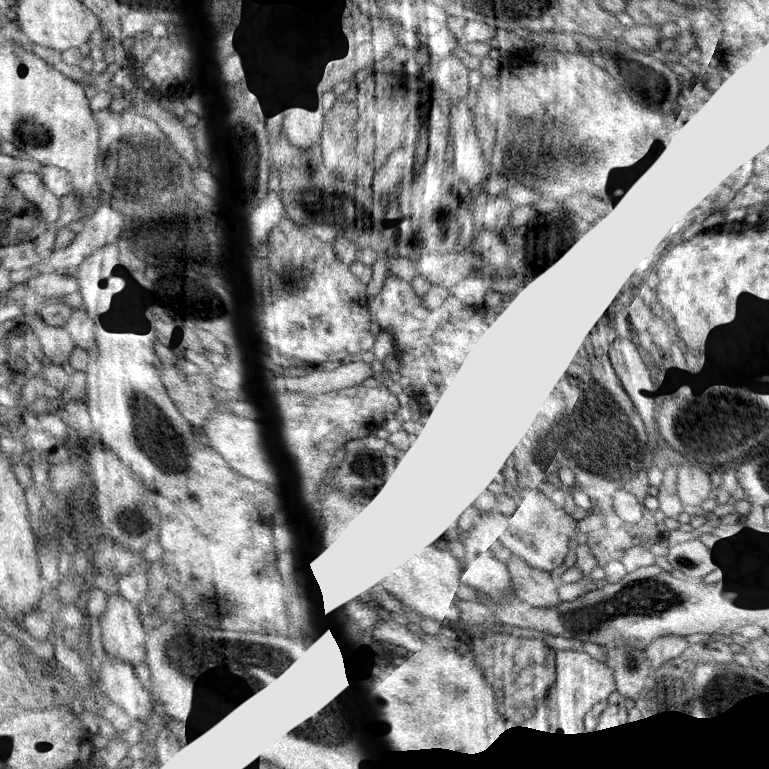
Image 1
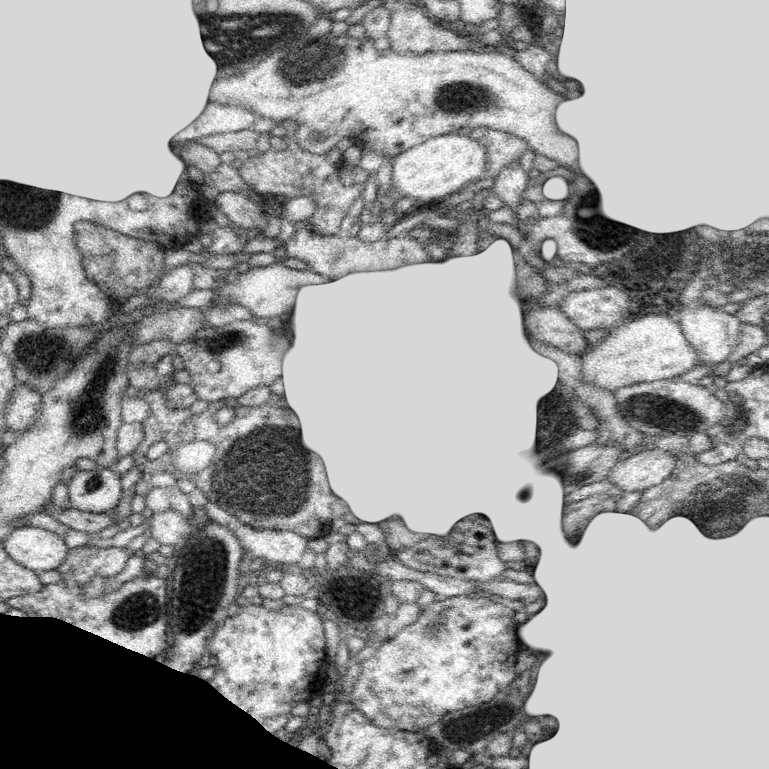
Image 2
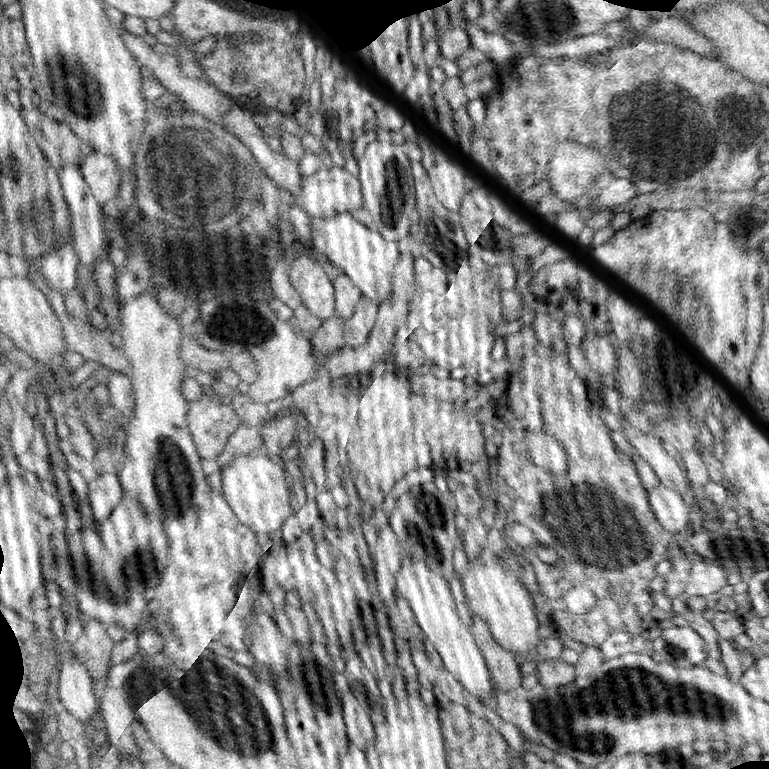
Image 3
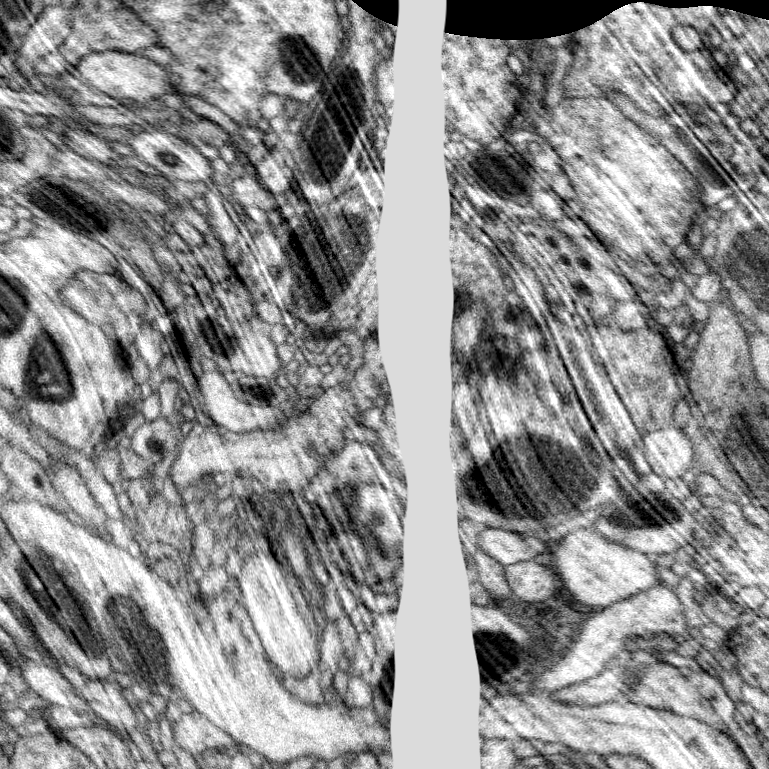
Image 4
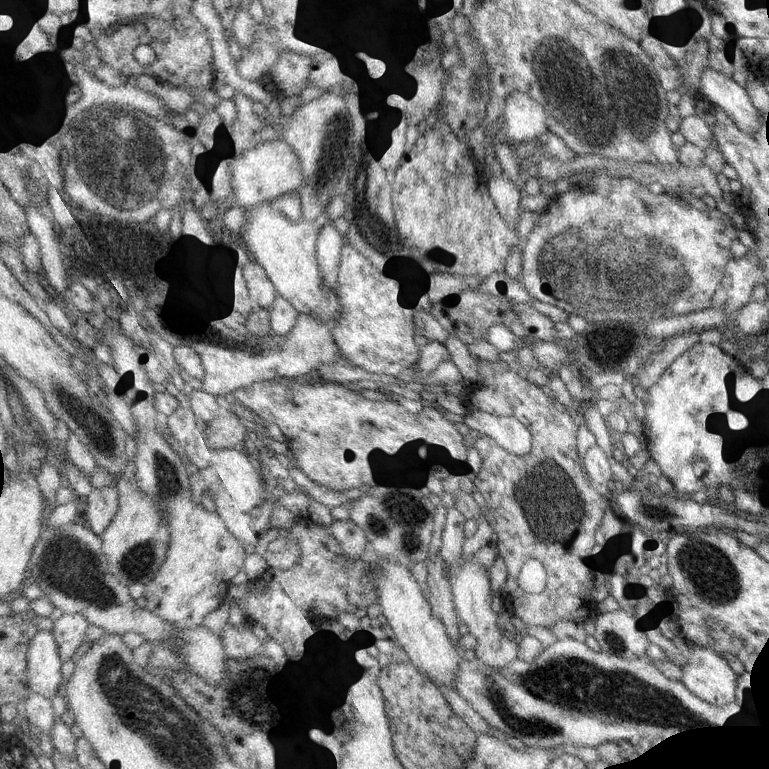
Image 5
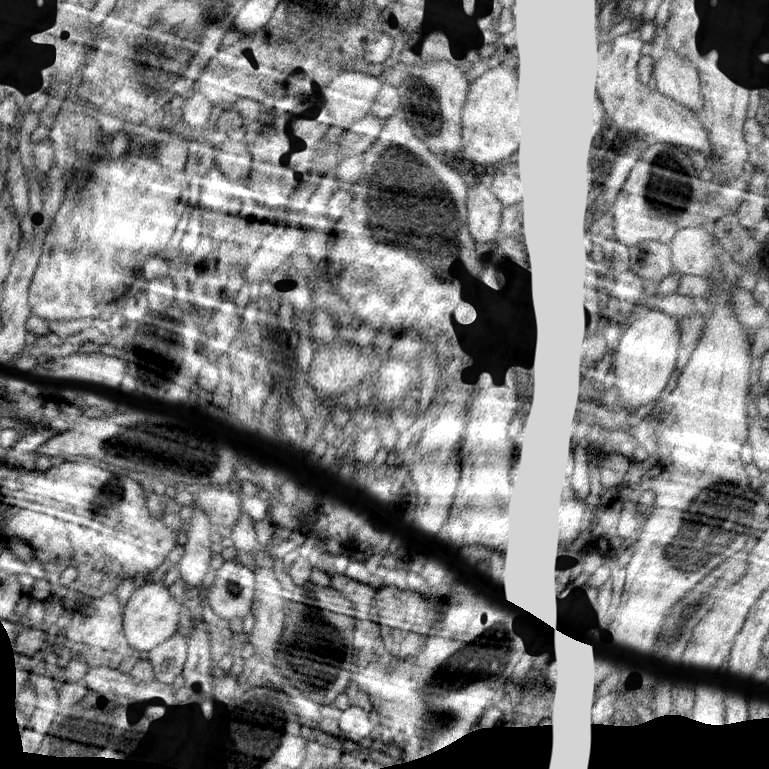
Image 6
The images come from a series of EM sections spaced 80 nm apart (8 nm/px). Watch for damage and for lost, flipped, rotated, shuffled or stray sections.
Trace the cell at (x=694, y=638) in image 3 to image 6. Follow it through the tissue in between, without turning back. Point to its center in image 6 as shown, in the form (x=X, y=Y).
(x=232, y=595)

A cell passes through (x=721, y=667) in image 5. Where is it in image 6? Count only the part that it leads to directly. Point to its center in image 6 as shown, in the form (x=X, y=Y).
(x=151, y=615)

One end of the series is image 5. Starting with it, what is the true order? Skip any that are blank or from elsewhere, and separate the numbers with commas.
5, 3, 1, 2, 4, 6

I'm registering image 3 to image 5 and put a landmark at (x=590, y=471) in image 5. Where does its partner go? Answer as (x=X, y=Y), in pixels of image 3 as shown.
(x=657, y=512)

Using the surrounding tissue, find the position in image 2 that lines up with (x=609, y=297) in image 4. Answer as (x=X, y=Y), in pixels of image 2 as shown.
(x=492, y=560)

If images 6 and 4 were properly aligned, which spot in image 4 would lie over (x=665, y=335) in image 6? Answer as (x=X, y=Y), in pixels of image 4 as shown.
(x=302, y=666)

